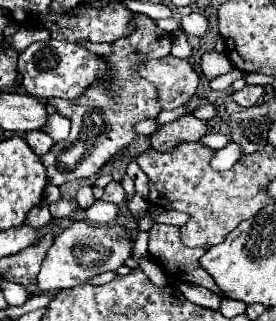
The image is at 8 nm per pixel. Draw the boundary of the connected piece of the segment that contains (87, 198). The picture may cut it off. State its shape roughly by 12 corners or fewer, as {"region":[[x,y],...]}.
{"region":[[92,187],[78,189],[76,199],[82,209],[96,201]]}

